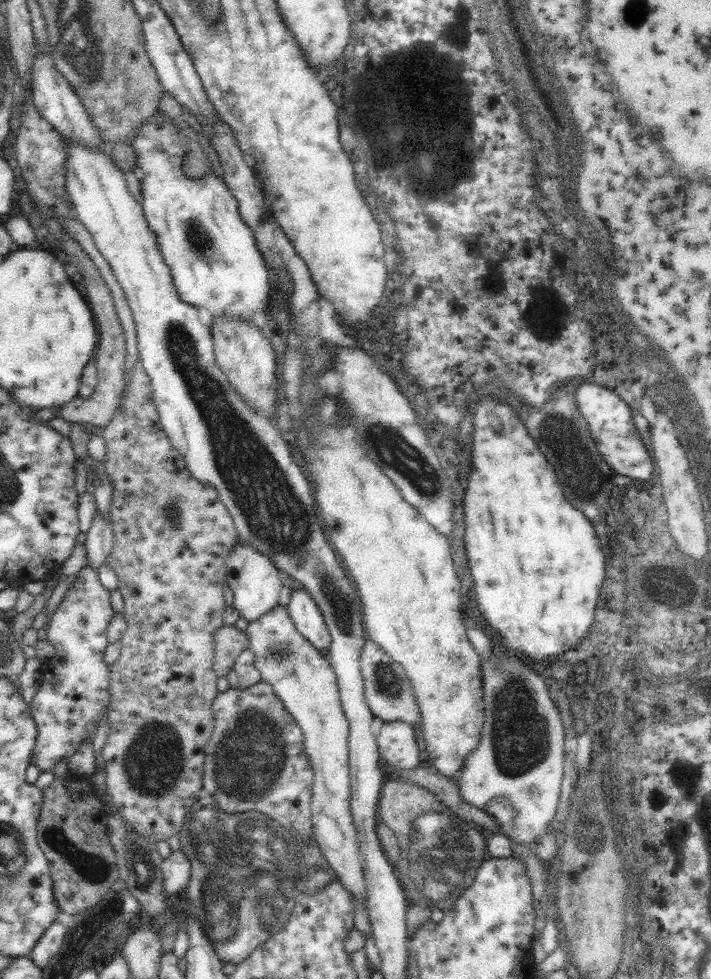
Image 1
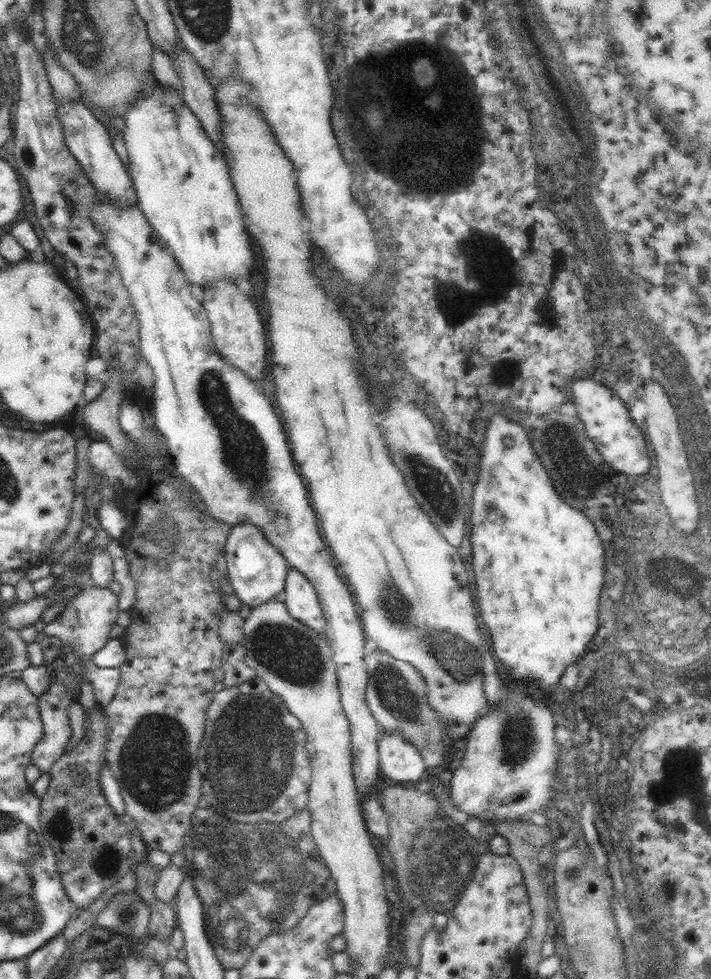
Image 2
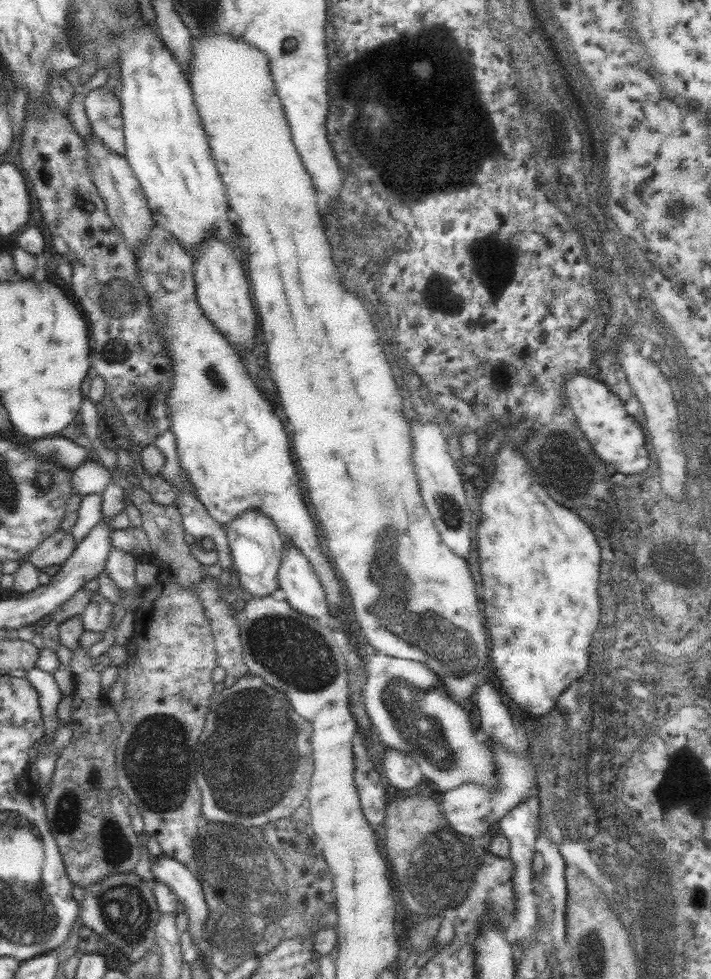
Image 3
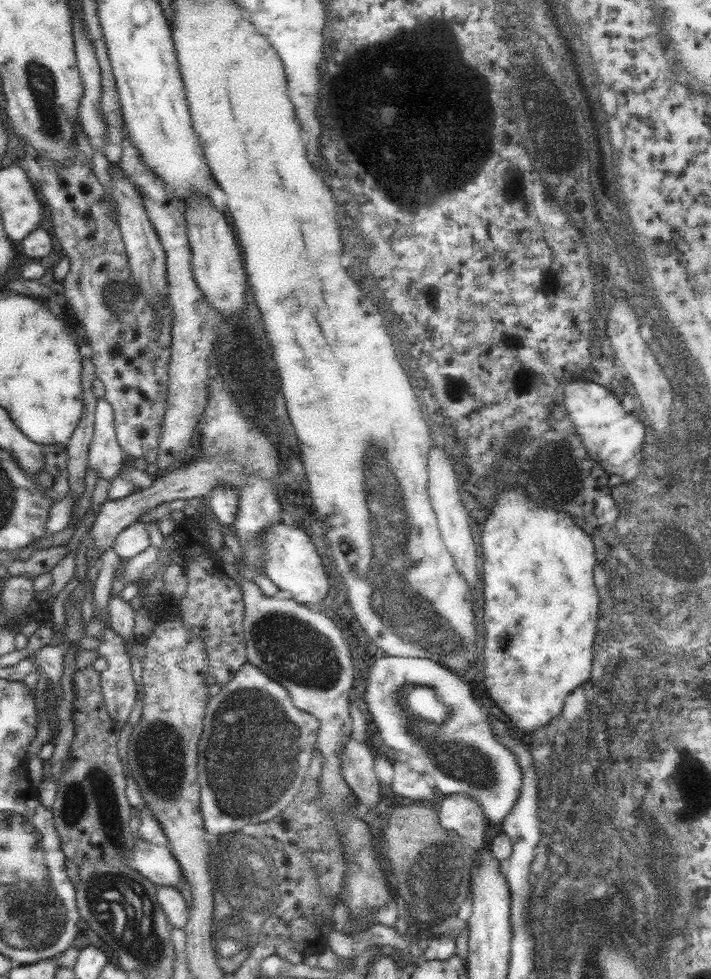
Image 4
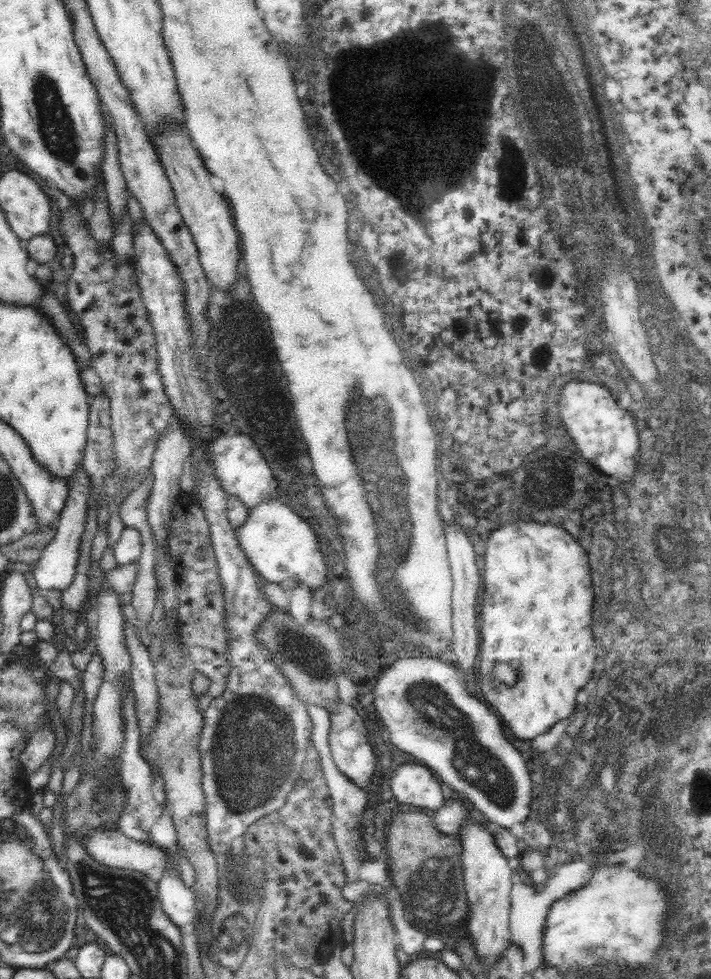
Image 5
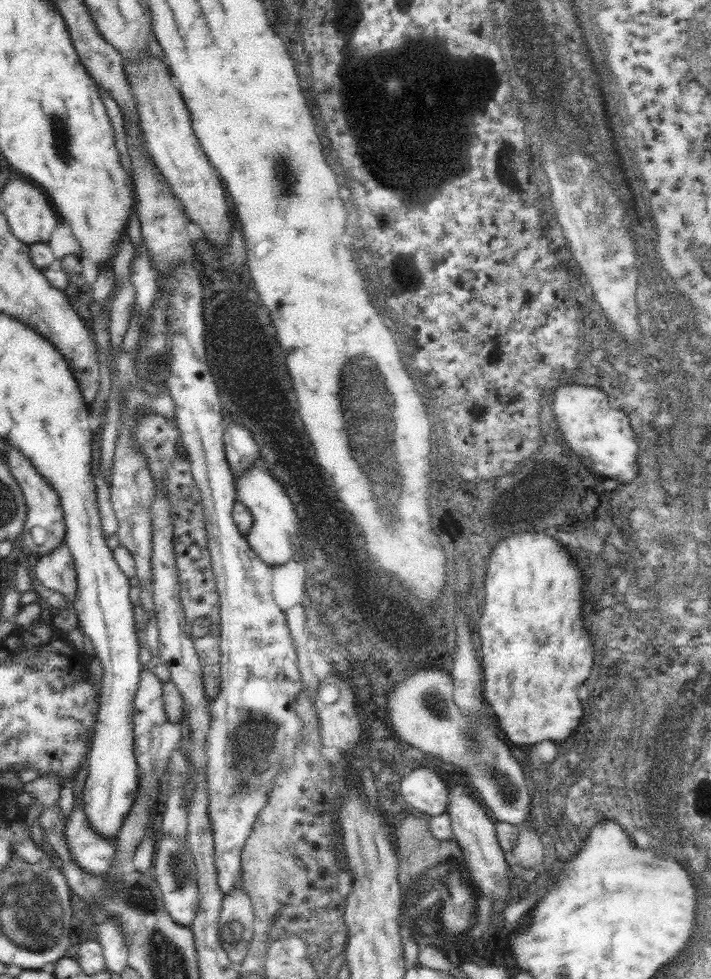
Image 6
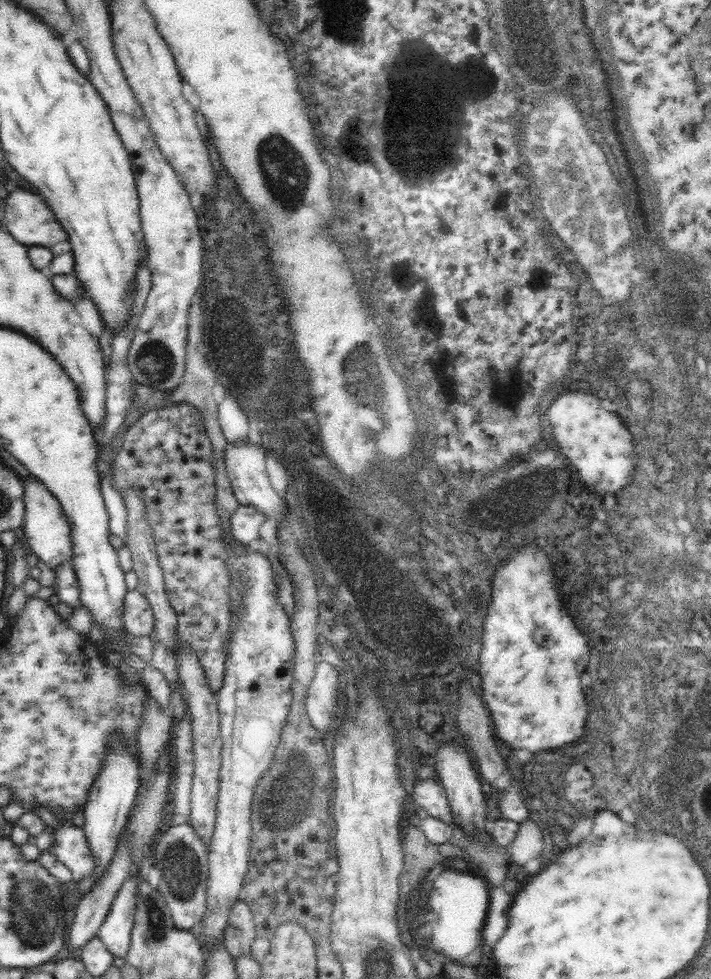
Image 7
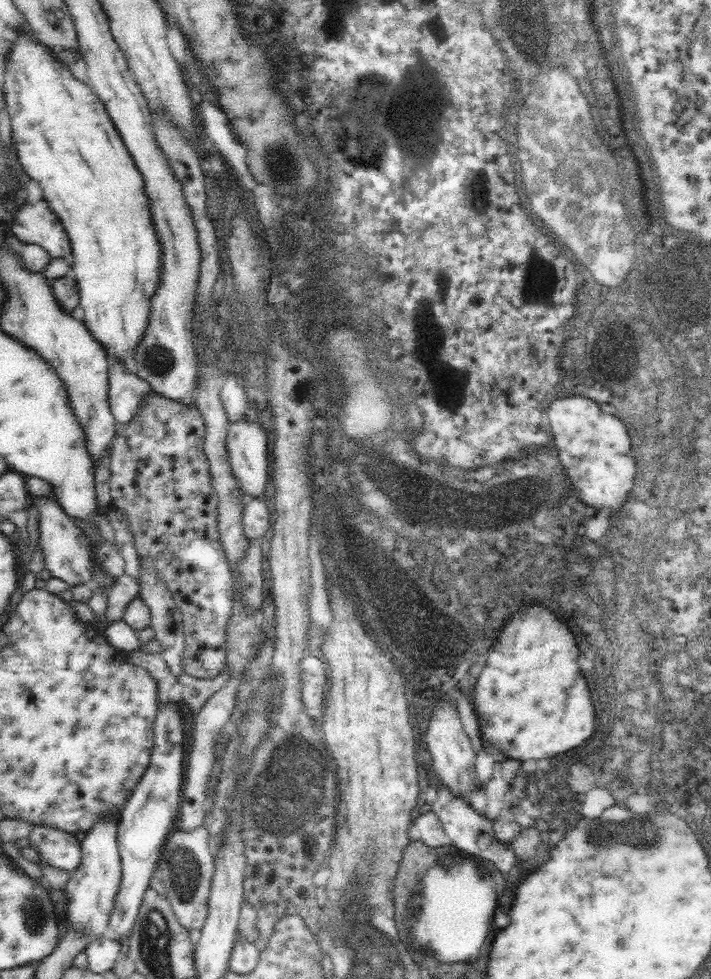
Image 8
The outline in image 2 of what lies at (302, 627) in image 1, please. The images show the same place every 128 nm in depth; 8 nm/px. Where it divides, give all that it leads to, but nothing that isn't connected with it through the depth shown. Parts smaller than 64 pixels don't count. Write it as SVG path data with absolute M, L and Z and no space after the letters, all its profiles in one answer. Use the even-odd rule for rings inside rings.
M290 567L285 580L286 608L290 614L310 626L321 635L325 633L326 621L320 608L318 593L304 573Z

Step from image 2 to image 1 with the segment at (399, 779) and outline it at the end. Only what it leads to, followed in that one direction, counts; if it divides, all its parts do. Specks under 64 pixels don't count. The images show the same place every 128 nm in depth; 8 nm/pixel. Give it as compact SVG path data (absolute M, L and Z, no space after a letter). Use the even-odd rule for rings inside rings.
M403 720L384 723L376 742L382 761L398 771L414 770L425 759L419 734Z

